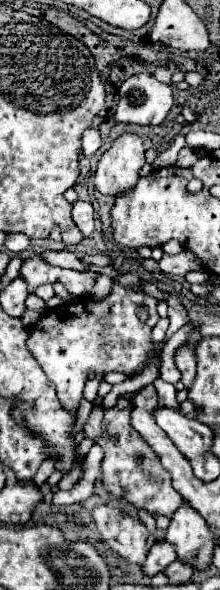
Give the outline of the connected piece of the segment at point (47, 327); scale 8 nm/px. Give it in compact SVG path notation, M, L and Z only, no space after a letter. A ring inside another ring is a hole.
M114 280L112 292L102 298L102 300L94 300L90 296L86 298L78 298L74 300L74 320L68 316L66 308L56 308L56 318L46 320L46 316L54 316L54 314L44 314L42 322L36 322L34 326L28 328L28 348L30 352L36 356L40 368L44 370L44 374L48 376L48 380L52 380L52 384L58 390L58 400L62 402L62 408L68 410L74 418L78 418L78 408L82 402L82 390L86 386L86 382L90 380L90 374L94 372L96 376L106 376L108 372L124 372L124 374L136 374L142 372L144 366L148 364L148 360L152 358L154 350L158 348L158 344L152 342L152 326L158 322L158 312L156 312L156 298L144 294L144 292L130 292L130 288L122 288L122 284L118 284ZM144 304L150 310L150 322L140 322L136 316L136 308Z

